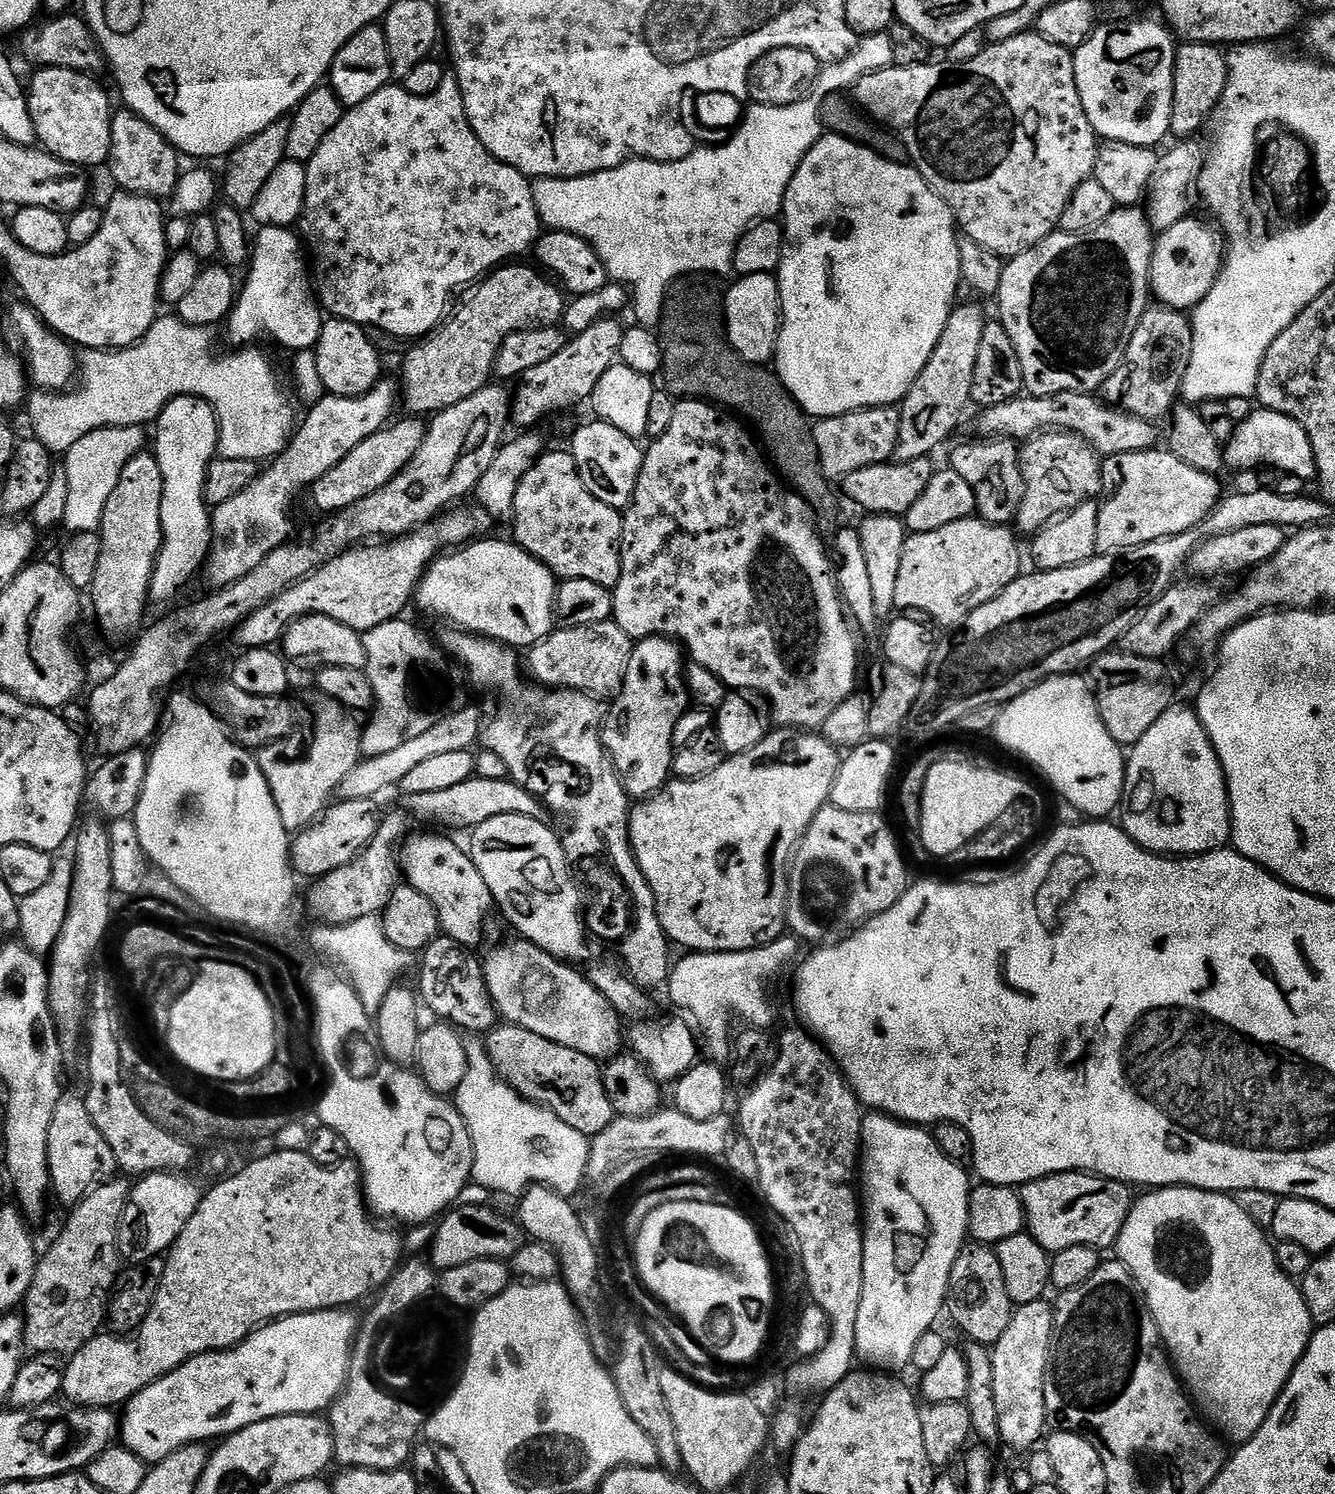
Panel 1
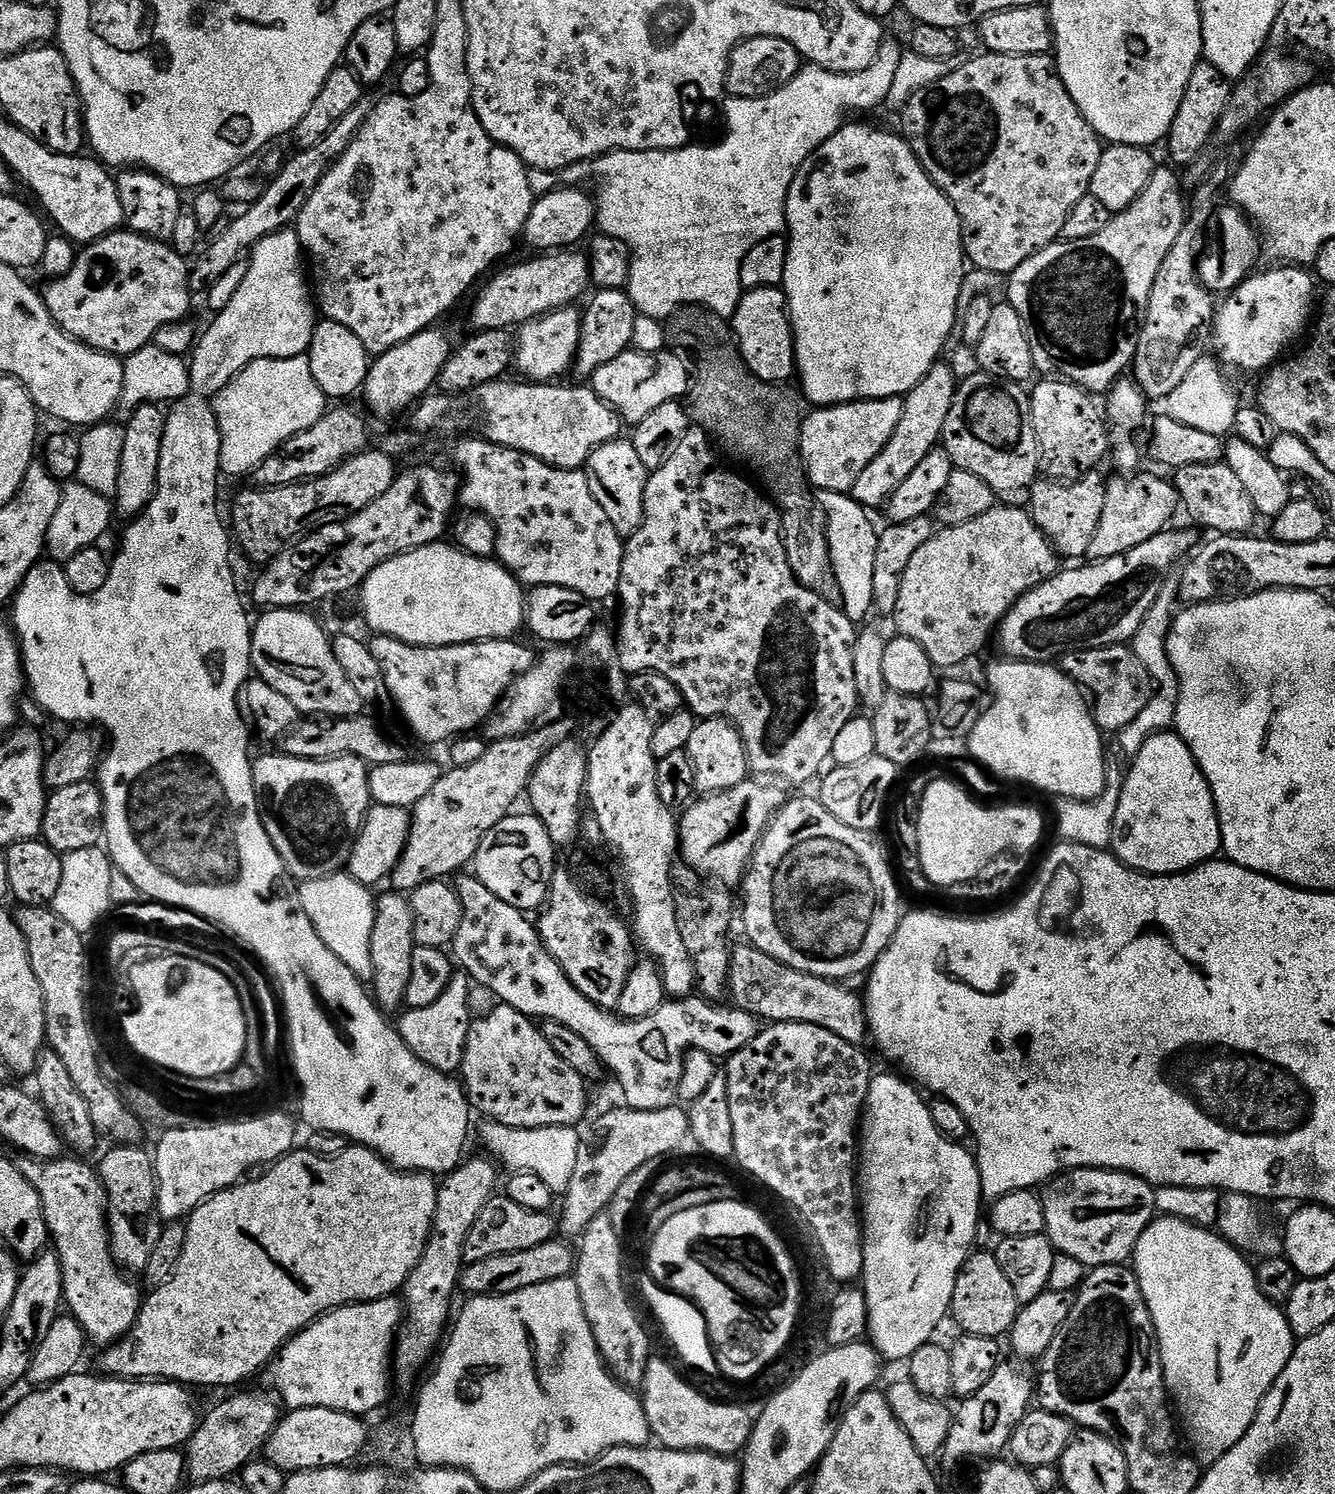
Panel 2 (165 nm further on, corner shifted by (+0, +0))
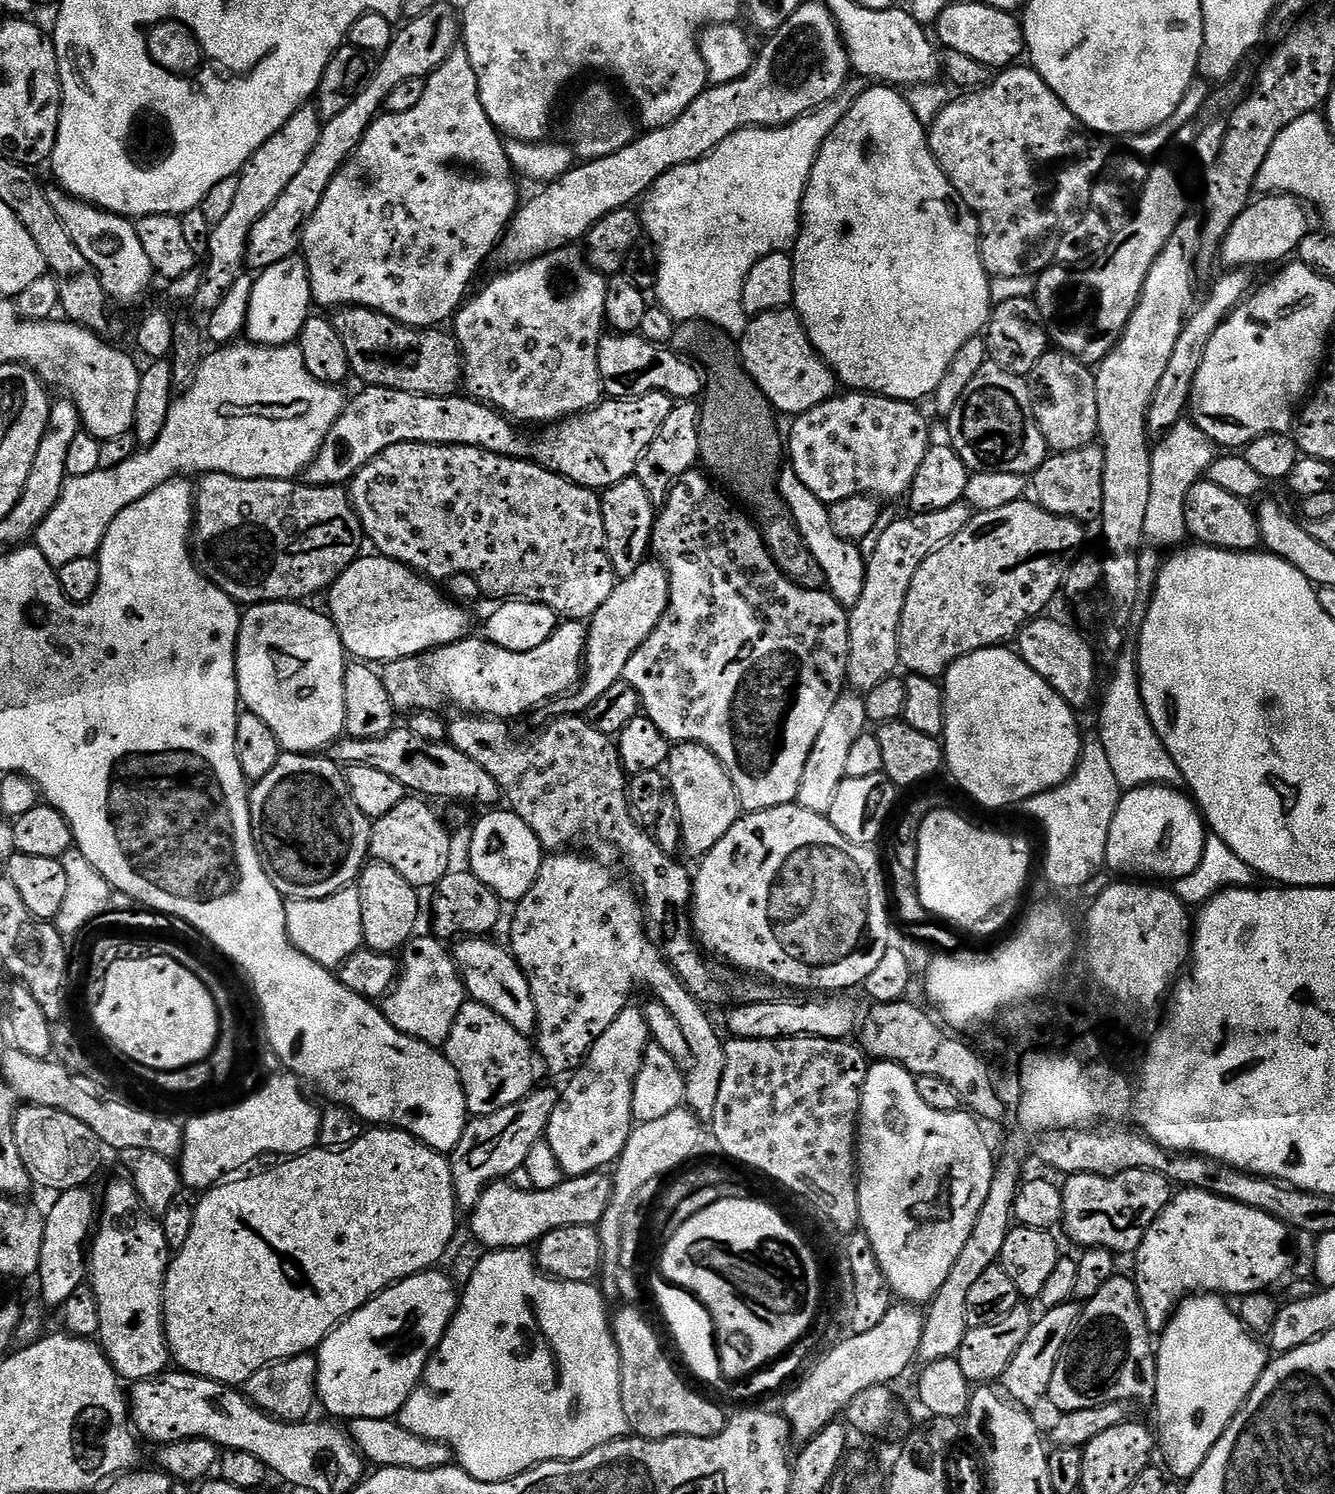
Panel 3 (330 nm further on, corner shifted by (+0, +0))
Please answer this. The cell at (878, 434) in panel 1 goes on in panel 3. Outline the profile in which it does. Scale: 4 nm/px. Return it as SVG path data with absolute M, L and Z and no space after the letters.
M855 390L849 391L844 395L848 396L837 394L831 400L824 402L822 406L814 406L814 410L803 412L801 416L797 416L791 421L792 433L787 433L786 436L786 452L790 457L791 468L796 471L798 478L802 478L802 486L806 486L806 490L810 490L810 494L814 494L820 501L829 506L855 496L879 498L884 502L896 500L899 496L907 497L912 491L912 483L918 474L918 468L922 466L929 447L933 443L932 436L928 433L927 418L916 409L919 407L915 403L907 400L895 400L889 396L878 396L870 392L857 392Z

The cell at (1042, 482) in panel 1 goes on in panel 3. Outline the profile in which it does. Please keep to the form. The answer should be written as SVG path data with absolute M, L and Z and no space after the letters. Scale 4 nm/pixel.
M1049 350L1038 362L1034 373L1038 395L1034 400L1036 421L1053 453L1073 452L1097 439L1098 390L1096 374L1089 365L1059 350Z

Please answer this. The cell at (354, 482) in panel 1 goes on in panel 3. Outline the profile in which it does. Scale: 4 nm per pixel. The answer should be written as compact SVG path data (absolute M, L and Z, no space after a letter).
M209 472L199 480L196 519L190 537L194 559L200 571L237 605L307 601L307 596L331 589L332 583L357 560L362 552L360 547L366 544L362 522L343 487L318 488L296 480L243 480L221 472Z

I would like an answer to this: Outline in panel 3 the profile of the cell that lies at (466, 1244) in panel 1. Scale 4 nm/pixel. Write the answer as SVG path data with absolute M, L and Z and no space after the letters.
M601 1170L599 1172L591 1172L585 1176L570 1176L561 1179L558 1186L553 1188L538 1188L535 1190L529 1190L526 1188L516 1188L511 1182L493 1182L489 1184L487 1190L484 1191L482 1196L478 1198L478 1202L474 1207L470 1209L470 1216L472 1216L472 1234L471 1239L480 1244L483 1244L485 1249L499 1250L502 1248L528 1248L535 1245L536 1241L541 1240L546 1234L550 1234L550 1230L562 1230L562 1226L586 1226L591 1224L593 1226L599 1225L602 1214L606 1214L606 1206L610 1198L612 1197L612 1178L607 1171Z

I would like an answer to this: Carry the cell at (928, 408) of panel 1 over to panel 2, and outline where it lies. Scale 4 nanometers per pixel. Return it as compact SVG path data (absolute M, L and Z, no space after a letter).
M936 363L924 375L922 382L918 382L918 386L911 388L907 396L903 397L902 418L898 421L898 427L895 428L890 442L886 442L882 454L878 454L878 458L874 458L874 462L870 462L866 470L862 470L858 482L854 482L850 495L863 508L883 509L888 499L898 490L898 486L902 486L907 476L922 463L922 458L926 458L926 454L930 454L930 450L934 450L941 443L946 414L950 414L950 406L954 402L958 387L958 376L952 373L950 365L944 363Z

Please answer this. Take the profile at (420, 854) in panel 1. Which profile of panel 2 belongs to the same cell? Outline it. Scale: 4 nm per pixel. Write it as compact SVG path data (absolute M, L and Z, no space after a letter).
M474 874L464 875L461 875L454 884L458 898L462 902L462 926L458 926L458 934L450 945L455 963L459 967L461 964L465 968L461 969L475 983L477 980L482 987L489 988L497 996L495 999L499 1003L510 1005L526 1017L535 1018L540 1022L553 1020L562 1026L570 1026L574 1034L582 1034L582 1038L586 1038L589 1046L600 1056L605 1069L611 1075L612 1072L616 1075L616 1080L624 1091L623 1103L627 1107L643 1112L673 1107L680 1095L678 1082L682 1078L684 1058L693 1048L717 1058L727 1058L742 1050L742 1046L746 1046L756 1037L757 1017L735 1006L724 1008L725 1006L696 994L689 996L687 1000L669 999L658 1010L654 1010L654 1014L641 1020L625 1020L611 1011L599 1008L572 985L570 978L566 978L562 966L558 966L556 959L546 950L540 937L541 929L533 921L532 925L528 921L531 919L525 913L510 906L510 902L502 902L498 894L490 894L490 890L486 890L486 886Z

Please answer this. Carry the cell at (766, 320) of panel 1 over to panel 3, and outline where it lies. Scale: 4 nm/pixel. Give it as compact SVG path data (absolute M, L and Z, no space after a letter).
M783 308L781 312L767 312L761 316L749 319L744 335L739 337L740 357L744 360L750 378L766 394L766 398L777 413L788 415L788 418L801 416L803 412L814 410L814 406L822 406L831 400L838 392L838 381L828 363L816 352L816 347L810 342L808 331L800 320L799 312L792 308Z

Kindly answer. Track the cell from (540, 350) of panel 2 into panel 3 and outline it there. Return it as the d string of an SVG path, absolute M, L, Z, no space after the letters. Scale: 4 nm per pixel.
M567 246L548 252L519 265L511 270L505 271L504 276L496 276L476 297L473 295L461 307L454 317L454 335L460 343L460 354L462 357L462 388L471 399L478 400L482 404L491 404L499 412L503 412L509 420L524 424L544 424L540 426L552 426L557 422L568 419L569 416L579 416L585 412L592 411L602 399L602 385L600 383L600 371L598 370L598 350L602 333L606 328L606 298L608 297L608 280L593 268L587 255L579 252L579 247Z

